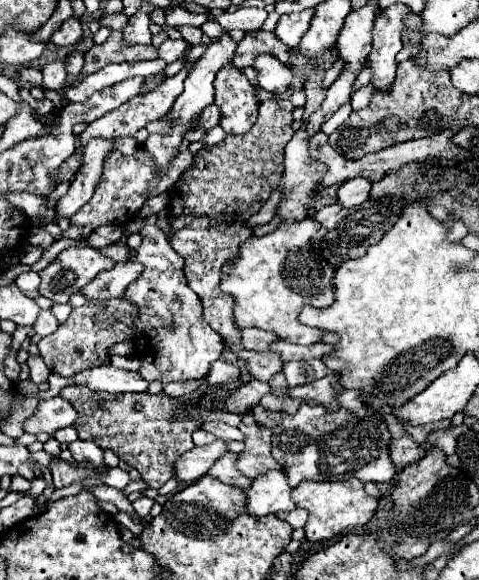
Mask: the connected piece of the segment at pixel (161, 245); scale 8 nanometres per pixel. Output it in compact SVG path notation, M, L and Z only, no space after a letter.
M137 217L135 223L139 223L143 243L137 251L131 251L131 261L143 263L145 271L131 287L127 287L125 297L139 307L139 323L135 323L135 335L131 339L139 345L137 353L143 357L143 367L139 373L147 381L159 379L163 383L201 379L207 375L211 363L219 359L223 341L203 321L201 299L187 285L183 271L185 261L169 245L167 235L157 225L147 225L145 217Z

